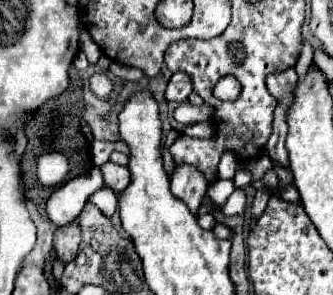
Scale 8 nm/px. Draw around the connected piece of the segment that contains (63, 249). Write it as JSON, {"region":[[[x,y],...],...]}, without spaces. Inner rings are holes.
{"region":[[[77,221],[63,225],[55,231],[55,239],[53,239],[53,249],[55,249],[55,257],[63,263],[69,263],[75,259],[77,255],[77,247],[81,241],[81,229],[77,225]]]}

